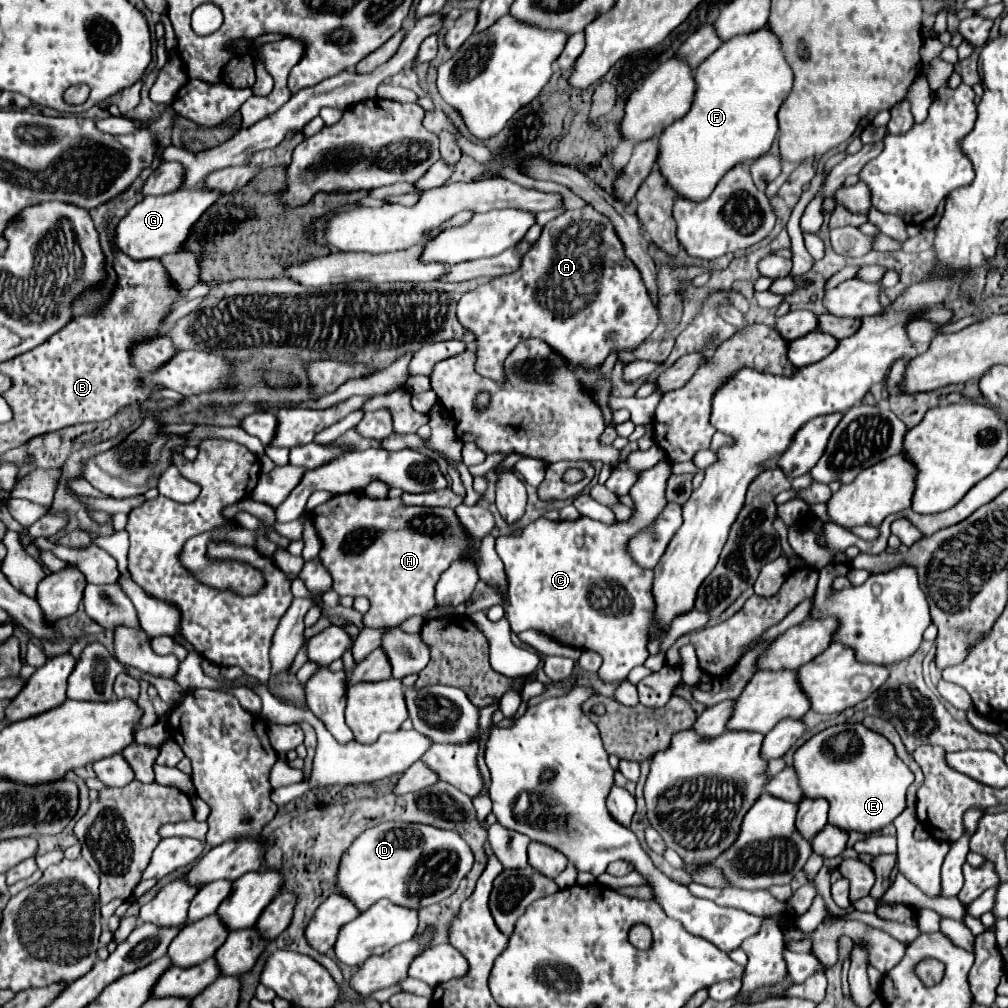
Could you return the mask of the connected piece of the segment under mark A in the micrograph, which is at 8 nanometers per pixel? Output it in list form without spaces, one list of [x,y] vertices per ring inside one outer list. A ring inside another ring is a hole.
[[[586,206],[582,210],[566,210],[556,220],[548,222],[540,240],[532,246],[528,256],[524,256],[520,270],[498,276],[464,294],[458,302],[458,320],[476,334],[476,372],[500,380],[500,376],[504,376],[506,356],[518,342],[528,338],[540,338],[550,344],[568,360],[570,368],[596,370],[610,350],[626,352],[638,348],[658,326],[658,310],[648,296],[638,268],[624,256],[624,248],[620,248],[610,220],[600,216],[592,206]]]

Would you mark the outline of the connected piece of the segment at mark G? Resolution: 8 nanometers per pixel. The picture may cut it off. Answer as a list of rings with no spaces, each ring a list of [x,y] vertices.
[[[204,182],[196,188],[180,188],[172,194],[164,196],[146,196],[138,202],[126,218],[122,218],[116,226],[116,246],[134,260],[160,258],[170,252],[180,252],[184,242],[188,240],[196,220],[220,198],[220,192],[214,188],[206,188]]]

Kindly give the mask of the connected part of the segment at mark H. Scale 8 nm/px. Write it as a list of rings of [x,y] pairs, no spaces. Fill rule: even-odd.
[[[358,492],[340,494],[314,510],[314,526],[322,540],[320,558],[330,570],[333,590],[338,596],[366,596],[370,610],[362,616],[364,626],[382,628],[388,624],[402,624],[412,616],[424,616],[432,608],[434,586],[440,574],[454,562],[470,558],[478,564],[480,552],[476,542],[466,534],[452,508],[422,508],[406,506],[400,498],[368,500]]]

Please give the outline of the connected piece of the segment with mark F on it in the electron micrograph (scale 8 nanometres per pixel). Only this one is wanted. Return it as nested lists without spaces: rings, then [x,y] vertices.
[[[764,26],[756,32],[734,36],[732,40],[724,42],[712,56],[708,56],[696,68],[696,84],[698,90],[690,112],[676,120],[672,126],[668,126],[660,136],[658,168],[660,172],[664,172],[664,178],[676,190],[676,194],[700,202],[712,194],[718,180],[734,164],[756,160],[770,150],[778,132],[776,114],[792,90],[794,72],[784,58],[778,36],[768,26]]]

